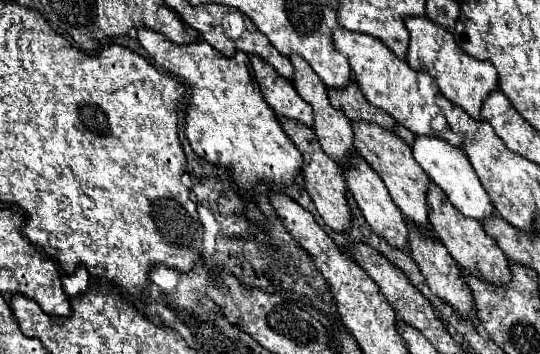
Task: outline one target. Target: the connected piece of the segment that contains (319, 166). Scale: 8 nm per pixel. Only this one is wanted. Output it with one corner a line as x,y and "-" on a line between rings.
279,119
283,131
291,137
291,141
297,145
297,149
303,155
303,177
305,177
305,189
309,191
319,215
323,217
323,221
337,233
345,233
351,227
351,209
347,205
347,185
345,185
345,177
341,173
341,167
325,155
325,151
319,147
319,141
315,139
313,129
309,129
307,125
295,121
295,119

